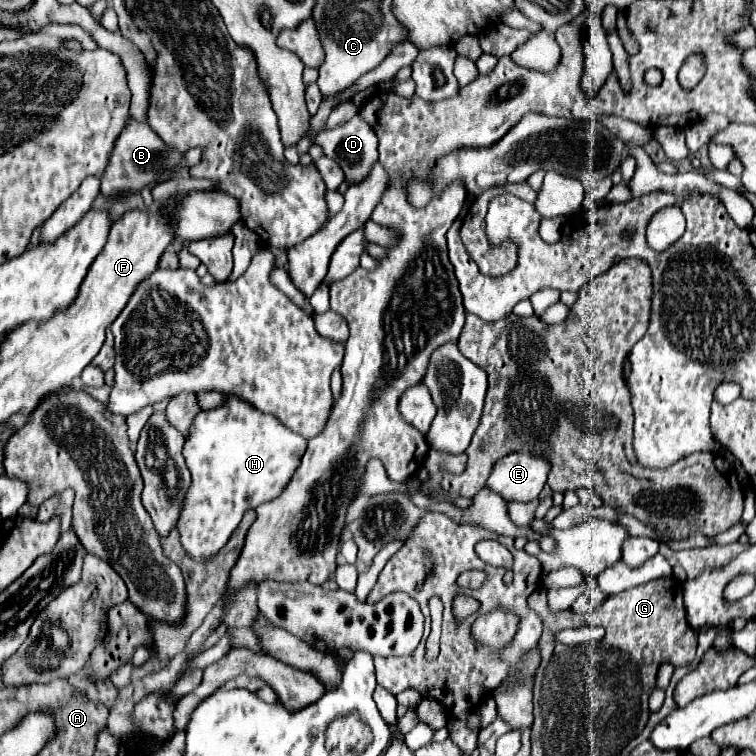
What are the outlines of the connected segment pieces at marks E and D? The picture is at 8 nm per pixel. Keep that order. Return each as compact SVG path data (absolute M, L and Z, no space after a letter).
M515 452L493 464L485 486L507 502L531 502L543 490L547 474L549 462L545 458Z
M355 114L337 130L323 130L315 144L343 168L345 178L351 182L363 180L377 162L377 136L361 114Z

